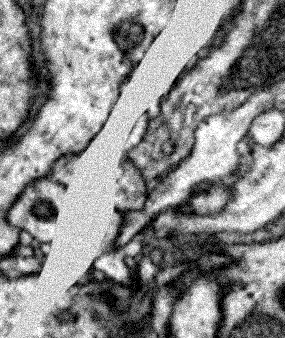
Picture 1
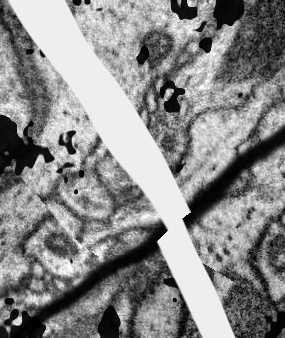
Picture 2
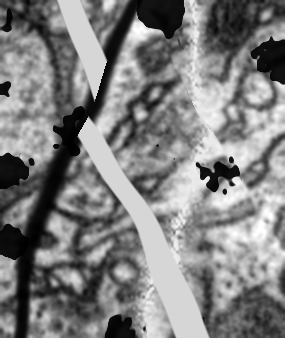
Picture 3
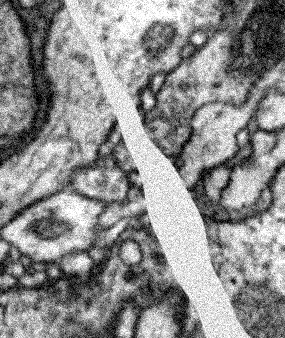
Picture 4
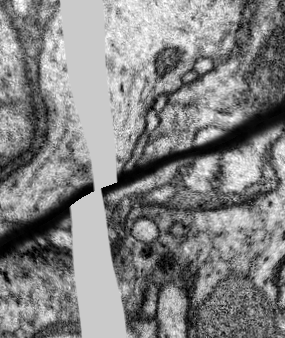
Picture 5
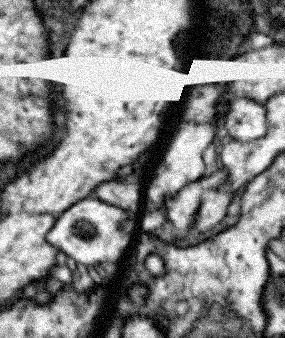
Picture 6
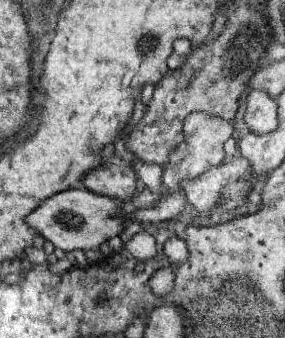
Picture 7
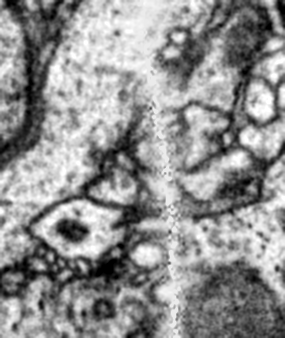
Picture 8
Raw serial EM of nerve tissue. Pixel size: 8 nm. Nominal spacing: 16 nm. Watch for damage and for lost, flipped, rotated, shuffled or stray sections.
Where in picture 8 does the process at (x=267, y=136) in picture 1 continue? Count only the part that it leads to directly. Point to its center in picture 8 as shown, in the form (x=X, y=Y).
(x=260, y=97)

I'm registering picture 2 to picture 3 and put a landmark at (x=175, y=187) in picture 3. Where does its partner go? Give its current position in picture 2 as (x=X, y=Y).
(x=185, y=185)

